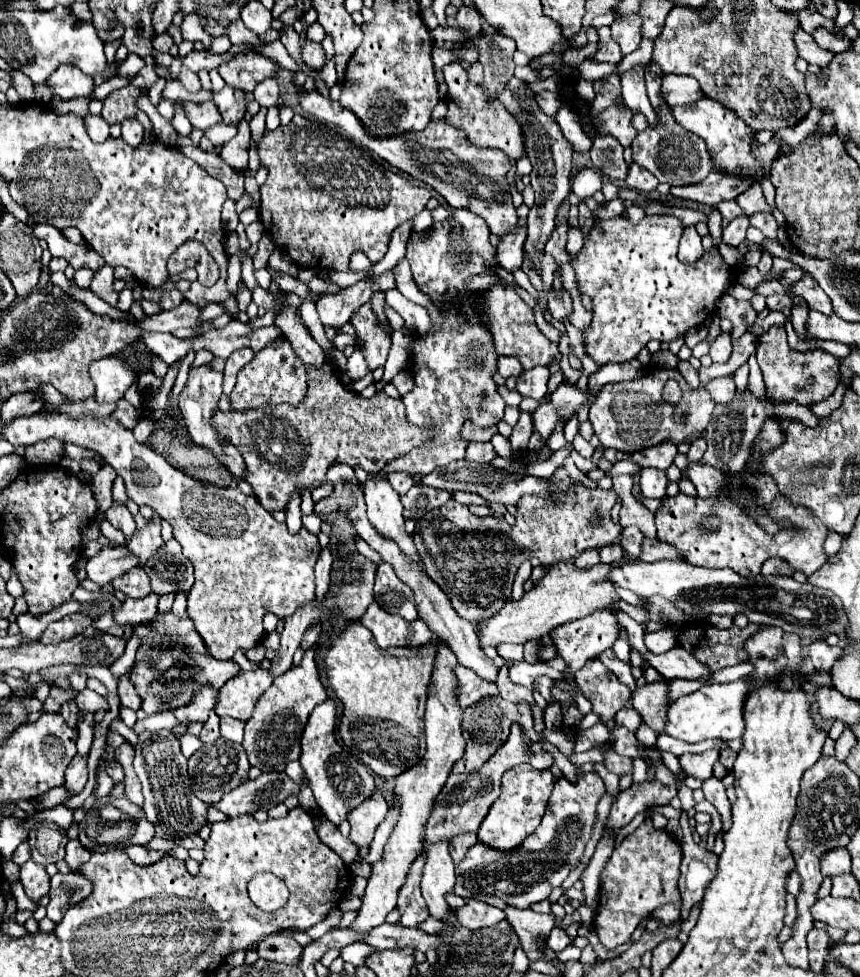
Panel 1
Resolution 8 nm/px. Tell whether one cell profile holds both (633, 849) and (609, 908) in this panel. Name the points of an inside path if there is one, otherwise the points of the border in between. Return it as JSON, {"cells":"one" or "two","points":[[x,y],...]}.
{"cells":"one","points":[[631,883]]}

